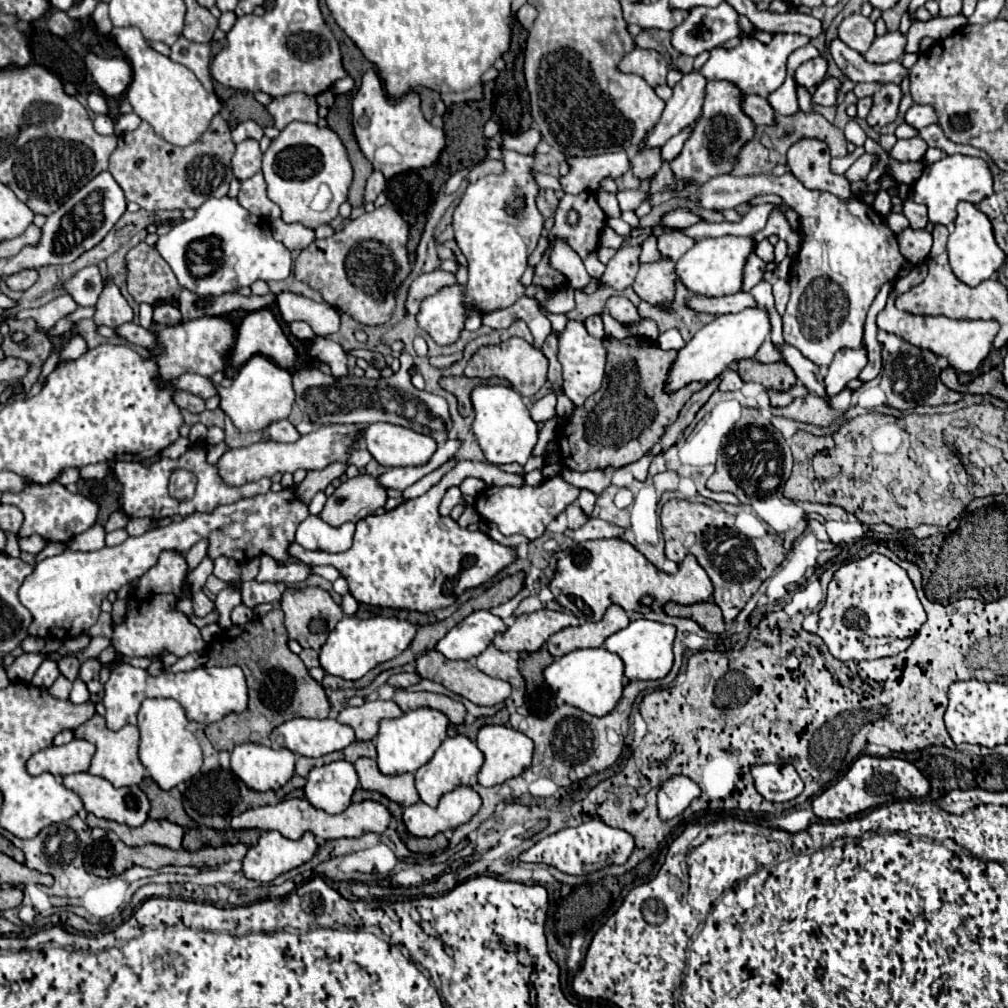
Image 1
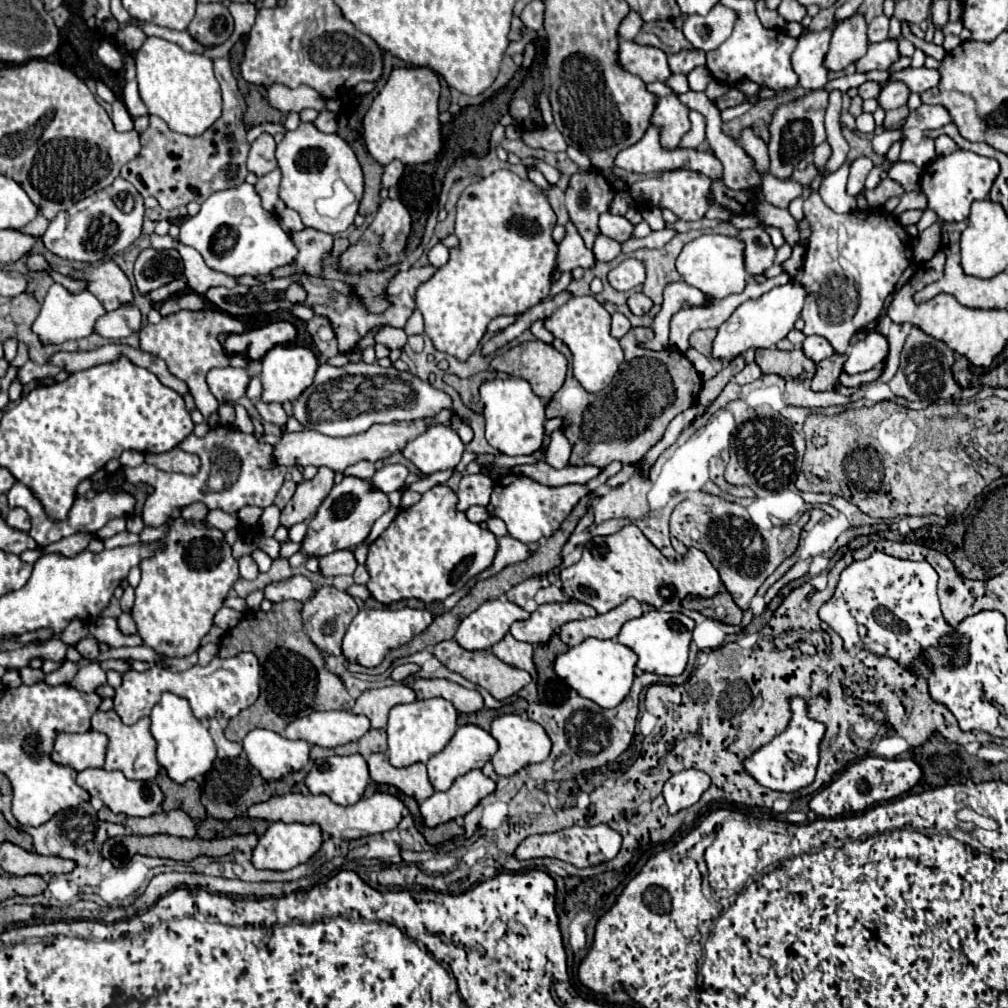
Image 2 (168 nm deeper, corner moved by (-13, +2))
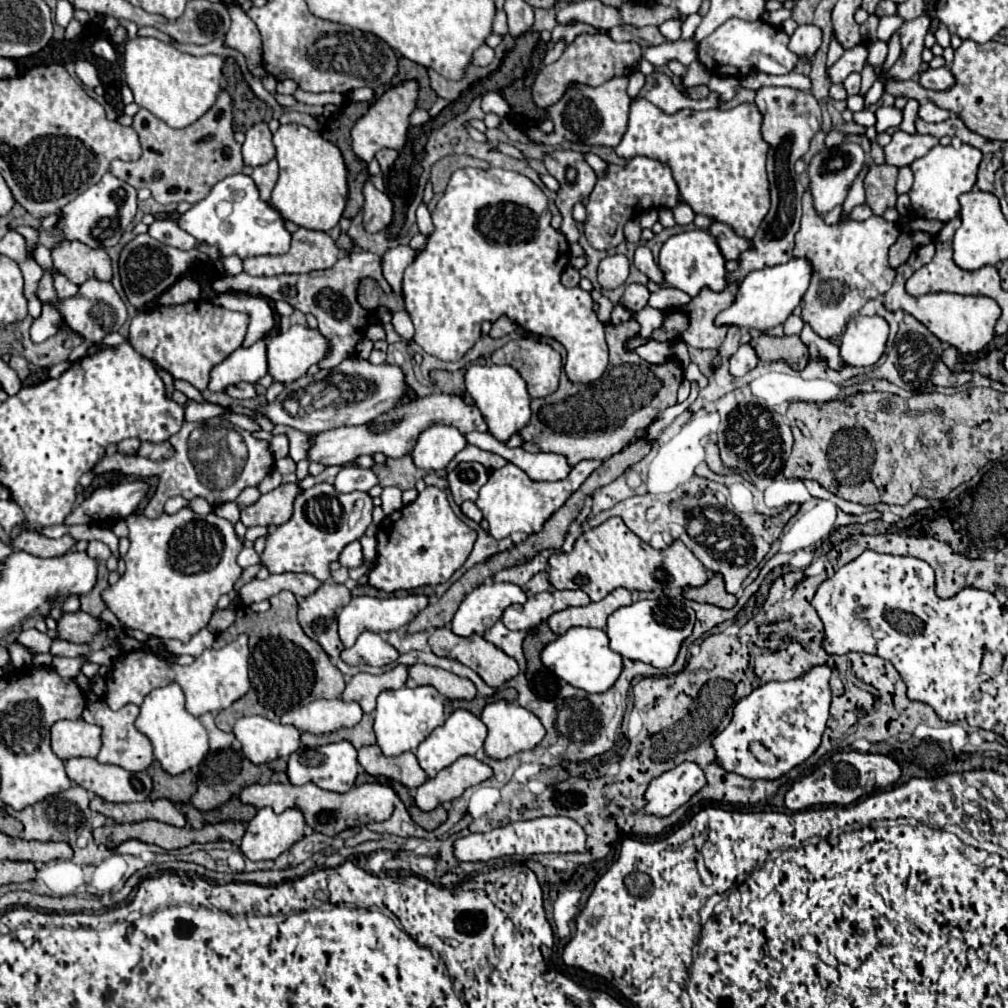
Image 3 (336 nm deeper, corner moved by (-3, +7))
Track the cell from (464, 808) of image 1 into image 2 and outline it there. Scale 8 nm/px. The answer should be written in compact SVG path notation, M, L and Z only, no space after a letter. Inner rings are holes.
M470 771L456 779L456 783L444 791L434 793L420 805L422 819L428 827L438 827L456 817L468 815L486 795L494 793L496 785L492 779L484 777L482 771Z

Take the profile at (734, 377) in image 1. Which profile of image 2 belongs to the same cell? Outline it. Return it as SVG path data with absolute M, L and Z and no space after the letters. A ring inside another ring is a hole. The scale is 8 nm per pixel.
M750 363L750 365L746 365L746 367L734 377L734 381L736 381L738 385L746 385L746 383L752 383L752 381L756 381L756 379L760 379L760 377L762 377L760 367L758 367L756 363Z

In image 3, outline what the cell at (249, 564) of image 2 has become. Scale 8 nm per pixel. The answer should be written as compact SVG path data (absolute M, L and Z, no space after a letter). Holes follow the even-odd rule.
M246 546L246 548L240 552L240 556L238 556L238 564L240 564L242 568L254 566L254 564L258 564L258 562L260 562L260 556L256 554L256 550L254 550L252 546Z

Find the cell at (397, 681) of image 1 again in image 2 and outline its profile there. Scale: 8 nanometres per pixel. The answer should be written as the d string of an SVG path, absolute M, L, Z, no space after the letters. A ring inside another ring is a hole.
M414 663L398 665L398 667L394 667L394 671L392 671L392 679L394 679L396 683L400 683L400 681L404 681L408 675L414 675L414 673L418 673L418 671L420 671L420 667L414 665Z

